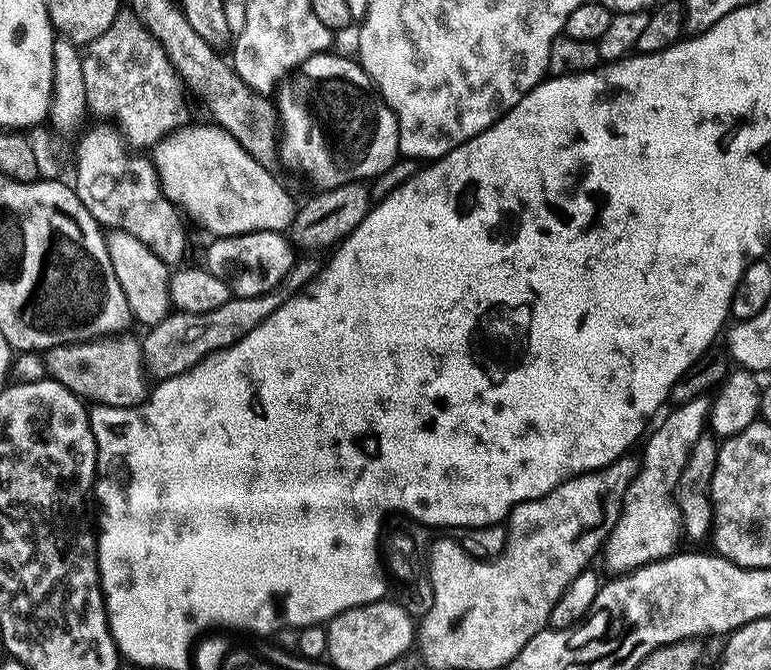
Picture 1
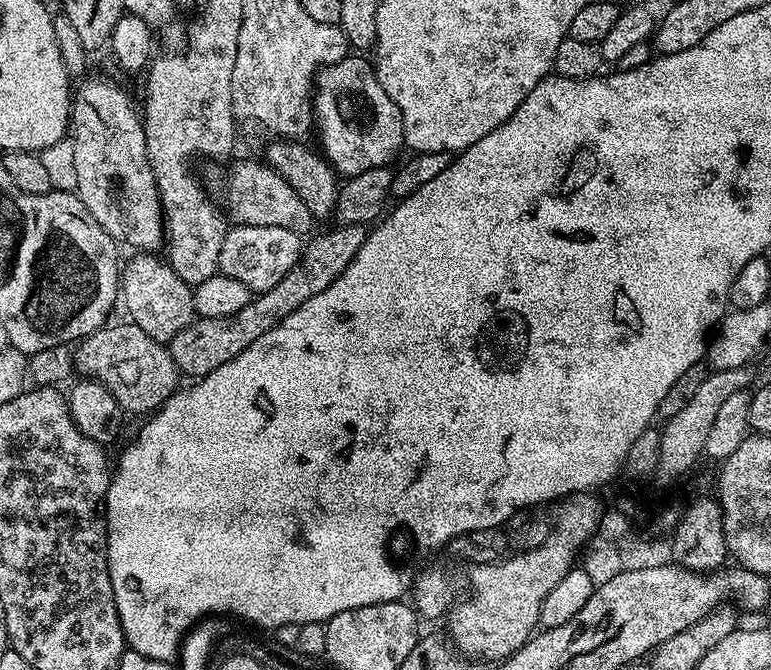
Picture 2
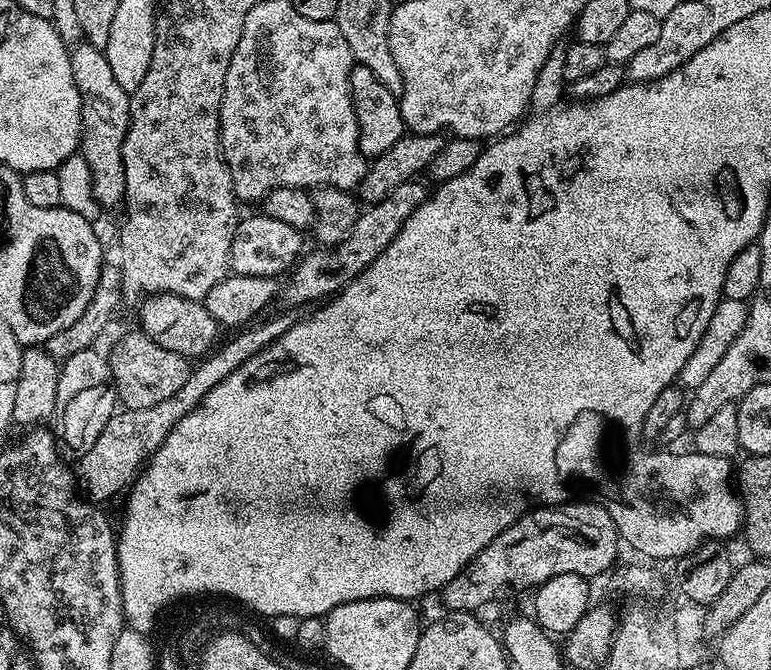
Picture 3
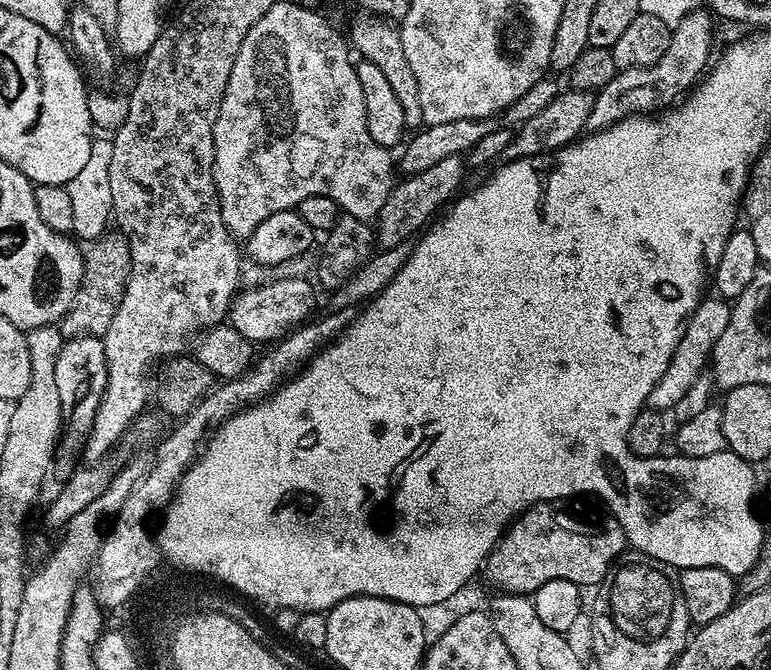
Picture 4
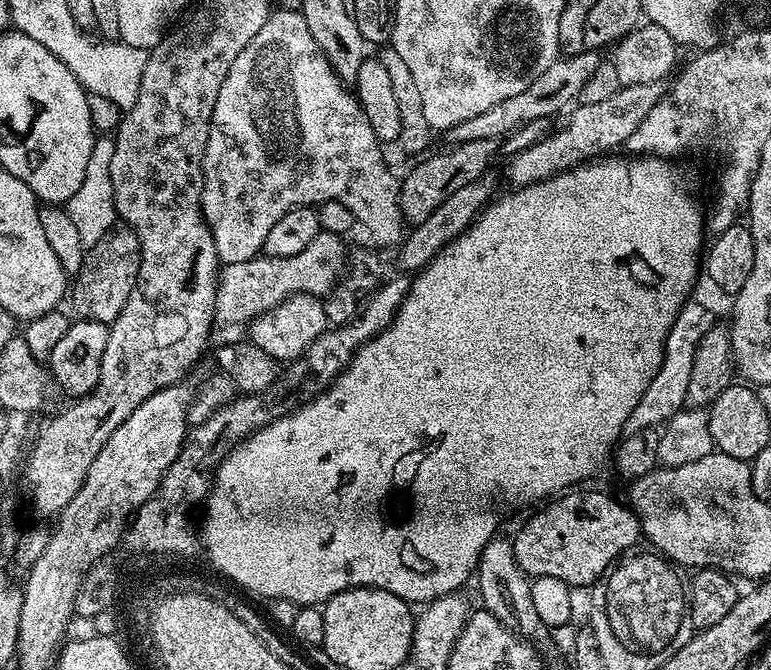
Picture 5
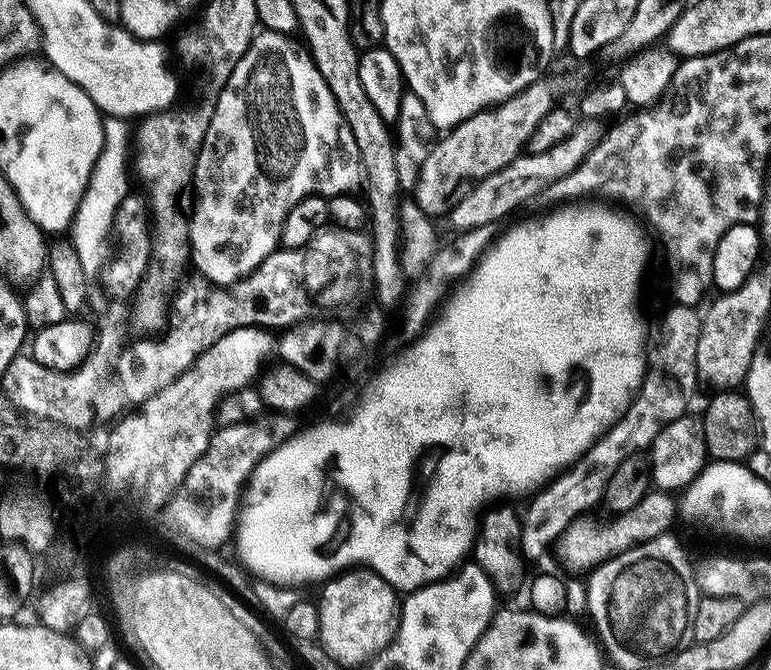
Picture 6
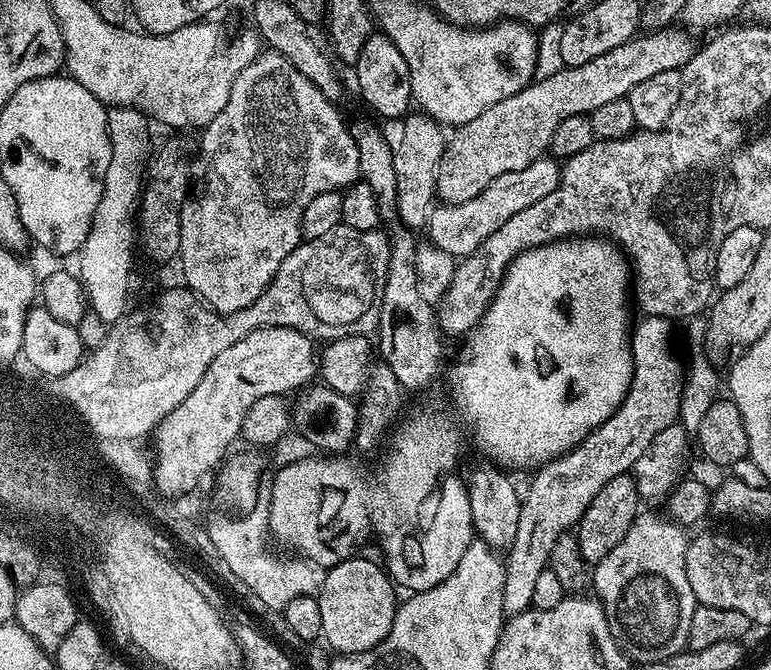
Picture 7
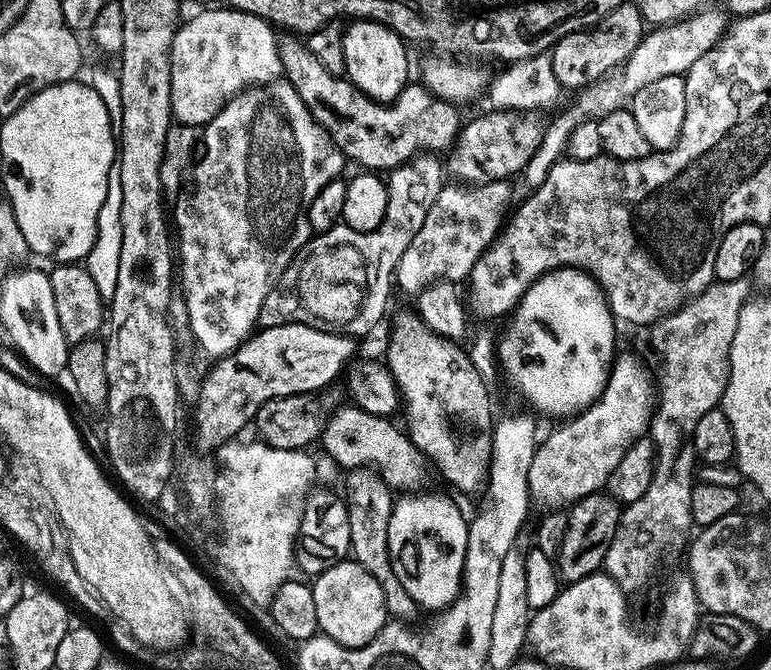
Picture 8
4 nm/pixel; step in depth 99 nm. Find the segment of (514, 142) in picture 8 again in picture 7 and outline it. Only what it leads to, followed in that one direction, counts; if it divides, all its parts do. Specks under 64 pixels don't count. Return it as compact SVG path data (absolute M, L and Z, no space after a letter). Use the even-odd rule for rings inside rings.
M669 26L648 34L652 36L644 35L635 35L622 46L614 46L614 50L598 54L598 58L582 66L564 67L549 77L533 79L518 94L502 98L502 102L494 102L494 106L482 110L478 118L470 118L470 122L459 125L453 131L456 133L453 136L451 133L450 139L445 143L440 163L436 165L437 197L445 204L461 204L482 194L482 190L486 190L486 186L490 186L494 178L502 178L502 174L510 174L510 170L523 170L525 166L530 166L530 162L541 159L551 149L555 131L563 119L570 118L571 115L587 116L605 102L625 98L630 90L634 90L634 86L649 80L654 74L683 69L685 62L693 54L694 45L688 37L691 35L683 27Z

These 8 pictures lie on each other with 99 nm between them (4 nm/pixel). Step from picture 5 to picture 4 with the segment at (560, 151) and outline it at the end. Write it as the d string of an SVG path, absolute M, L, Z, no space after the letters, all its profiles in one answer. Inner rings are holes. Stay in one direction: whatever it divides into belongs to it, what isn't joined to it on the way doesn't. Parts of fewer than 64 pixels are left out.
M704 10L686 14L686 18L679 20L672 28L670 46L666 46L666 54L662 54L658 62L645 68L619 69L616 77L605 88L595 93L587 127L592 130L609 128L611 124L617 124L628 116L649 113L650 108L660 110L671 105L668 104L671 100L679 101L705 75L706 65L713 55L712 22L714 23L713 17Z

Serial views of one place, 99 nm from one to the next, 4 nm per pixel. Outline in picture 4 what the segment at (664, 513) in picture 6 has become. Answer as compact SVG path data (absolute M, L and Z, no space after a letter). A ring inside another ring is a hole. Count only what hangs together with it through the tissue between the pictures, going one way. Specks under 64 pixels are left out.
M548 501L528 508L509 525L485 560L482 574L496 590L527 596L548 581L599 586L623 548L624 531L611 512L592 502Z

